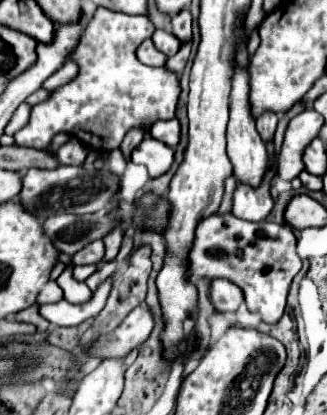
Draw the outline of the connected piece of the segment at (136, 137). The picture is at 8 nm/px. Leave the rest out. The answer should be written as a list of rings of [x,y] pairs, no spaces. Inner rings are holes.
[[[132,128],[128,134],[126,134],[126,138],[124,138],[124,142],[122,142],[122,152],[124,152],[124,156],[126,156],[126,160],[130,158],[130,150],[134,150],[140,142],[142,142],[142,138],[144,138],[144,132],[142,132],[142,128]]]

